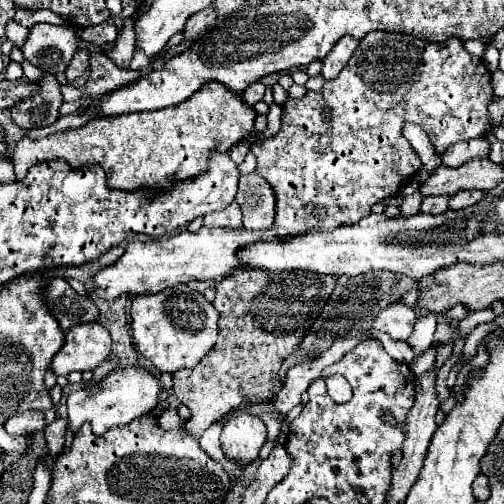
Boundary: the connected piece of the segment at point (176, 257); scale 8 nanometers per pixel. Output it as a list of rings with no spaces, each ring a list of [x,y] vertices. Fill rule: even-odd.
[[[200,227],[196,233],[182,231],[170,239],[162,241],[132,241],[126,249],[126,253],[118,259],[118,263],[98,271],[94,277],[96,293],[104,301],[114,301],[122,293],[130,295],[144,295],[144,293],[158,293],[166,287],[188,283],[188,281],[222,281],[236,269],[242,269],[244,265],[238,259],[238,251],[242,247],[248,247],[258,241],[272,241],[278,243],[284,237],[278,235],[274,227],[268,231],[250,231],[250,229],[228,229],[228,227]]]

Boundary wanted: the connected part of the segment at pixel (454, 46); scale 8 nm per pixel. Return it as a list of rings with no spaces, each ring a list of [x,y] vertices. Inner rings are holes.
[[[374,31],[370,35],[366,35],[366,39],[360,39],[350,63],[340,71],[340,75],[334,81],[326,81],[322,91],[308,91],[302,99],[288,99],[282,105],[282,127],[280,131],[270,137],[270,139],[260,139],[258,143],[254,143],[250,147],[250,151],[256,155],[256,171],[266,177],[266,181],[272,185],[274,193],[276,193],[276,221],[274,227],[280,231],[280,235],[306,235],[310,231],[318,231],[318,229],[326,229],[332,231],[336,227],[342,225],[350,225],[350,223],[358,223],[358,219],[370,215],[370,209],[374,203],[384,201],[390,195],[398,195],[402,189],[402,183],[408,183],[414,173],[420,171],[420,159],[414,153],[414,149],[410,147],[410,143],[404,139],[402,135],[402,127],[404,123],[418,123],[426,135],[430,137],[436,153],[444,153],[450,145],[458,143],[460,139],[476,139],[476,137],[486,137],[488,131],[492,129],[492,119],[488,113],[488,105],[492,103],[494,93],[492,93],[492,75],[488,71],[488,67],[484,65],[482,59],[470,55],[464,49],[464,43],[460,39],[450,37],[446,43],[426,43],[422,39],[414,39],[412,35],[394,35],[394,33],[386,33],[386,31]],[[330,107],[332,109],[332,121],[324,121],[322,117],[322,109]]]

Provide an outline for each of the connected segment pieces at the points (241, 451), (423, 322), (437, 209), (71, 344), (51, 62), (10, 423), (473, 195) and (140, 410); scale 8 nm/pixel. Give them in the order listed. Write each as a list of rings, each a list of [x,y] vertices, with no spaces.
[[[232,413],[224,423],[220,447],[224,455],[242,465],[250,465],[266,443],[264,423],[250,413]]]
[[[424,313],[418,317],[414,333],[406,341],[414,351],[414,355],[422,355],[432,345],[432,335],[436,331],[436,317],[438,317],[436,313]]]
[[[428,197],[424,205],[426,205],[426,209],[422,209],[424,213],[444,213],[448,211],[448,197]]]
[[[86,323],[72,327],[66,333],[62,349],[54,355],[50,369],[60,377],[72,371],[92,371],[110,353],[112,339],[100,323]]]
[[[38,23],[30,29],[28,41],[22,47],[26,61],[46,73],[64,73],[74,53],[78,51],[76,31],[68,25]]]
[[[26,411],[20,417],[12,417],[6,421],[6,431],[12,435],[26,435],[34,431],[42,431],[46,427],[42,411]]]
[[[458,191],[456,195],[450,197],[450,209],[458,211],[458,209],[466,209],[470,205],[476,205],[484,195],[486,195],[486,191]]]
[[[124,367],[120,371],[110,373],[104,381],[98,383],[88,383],[88,387],[72,391],[66,399],[68,405],[68,425],[76,433],[86,421],[90,421],[92,431],[96,435],[102,435],[110,427],[116,425],[128,425],[136,417],[142,417],[144,413],[152,411],[158,405],[158,395],[162,391],[172,389],[172,375],[160,375],[154,377],[148,369],[144,367]]]

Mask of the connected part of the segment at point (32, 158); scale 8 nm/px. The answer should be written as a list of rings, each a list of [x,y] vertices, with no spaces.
[[[210,81],[202,85],[200,91],[196,91],[190,99],[174,107],[112,117],[94,117],[78,129],[68,129],[42,139],[24,137],[18,141],[12,153],[14,173],[16,181],[20,181],[26,177],[28,169],[34,163],[64,159],[66,163],[70,163],[70,167],[104,167],[108,187],[120,191],[146,189],[152,193],[162,193],[170,191],[166,187],[166,181],[184,181],[202,175],[202,171],[206,171],[208,167],[212,149],[226,153],[246,133],[252,131],[254,119],[254,109],[248,107],[236,93],[226,89],[222,83]]]

